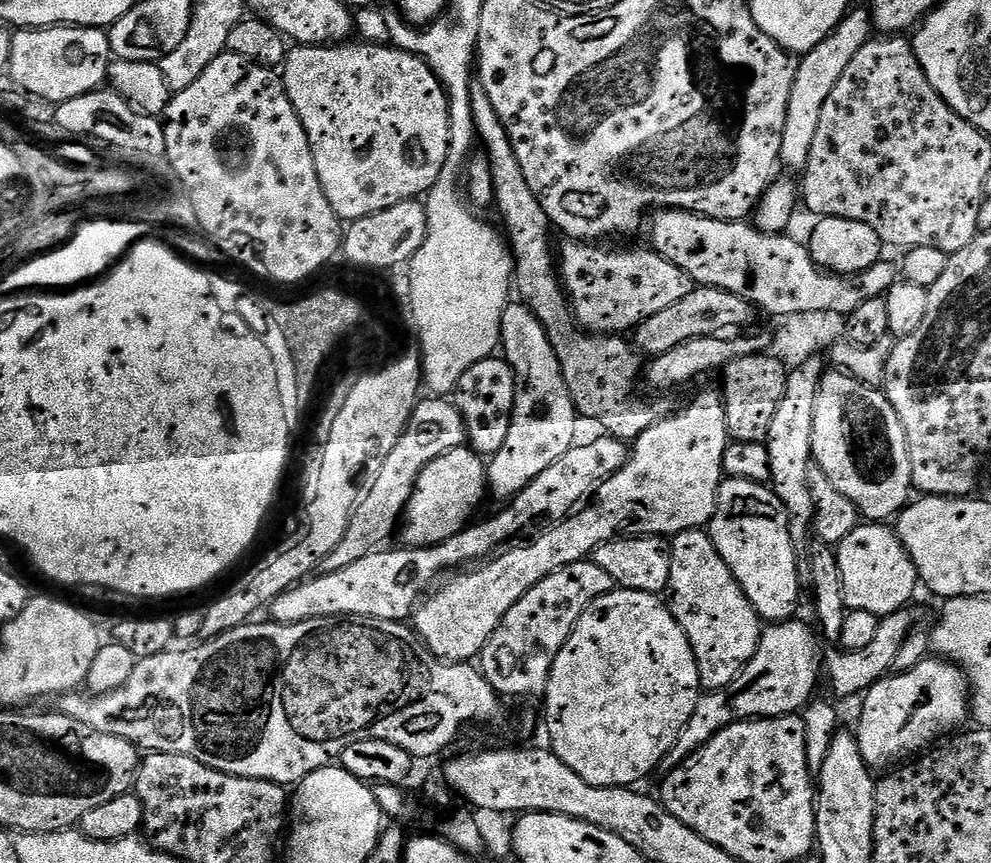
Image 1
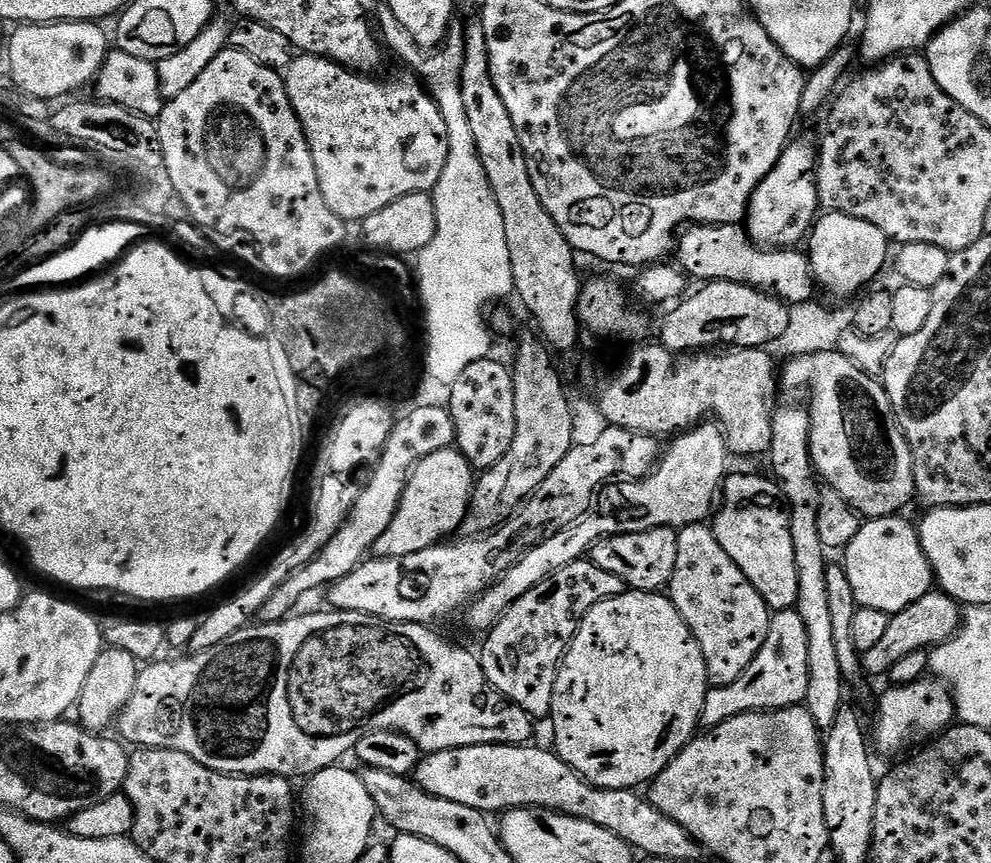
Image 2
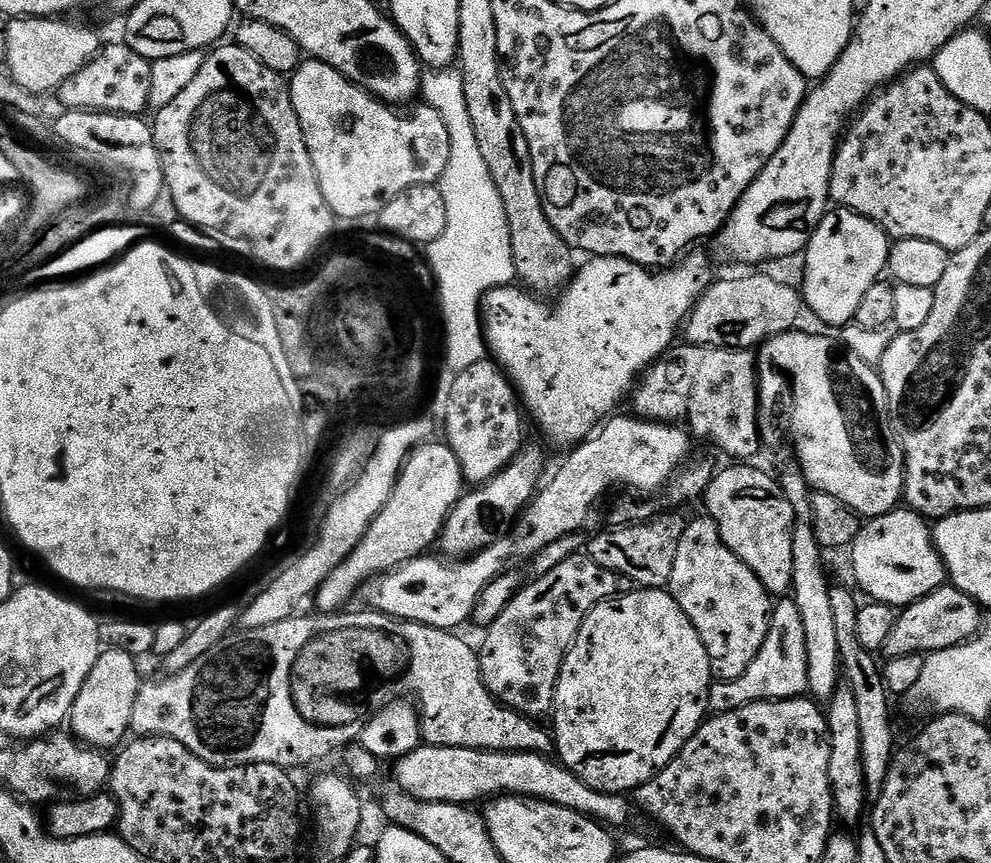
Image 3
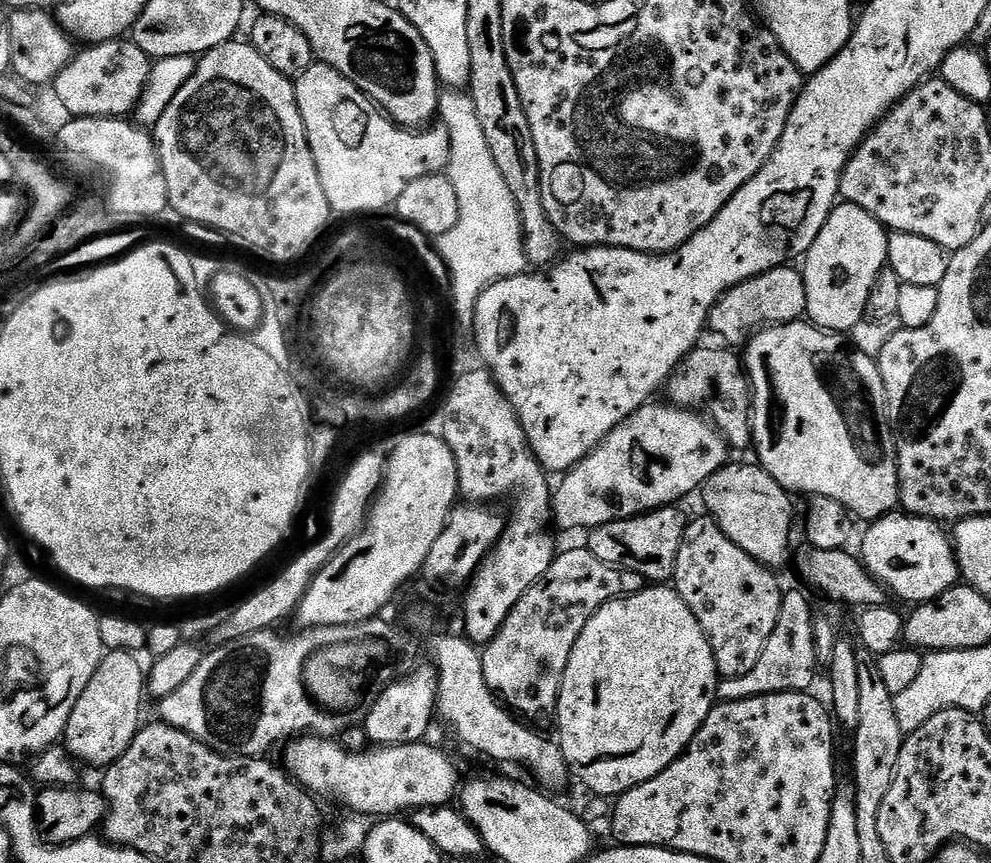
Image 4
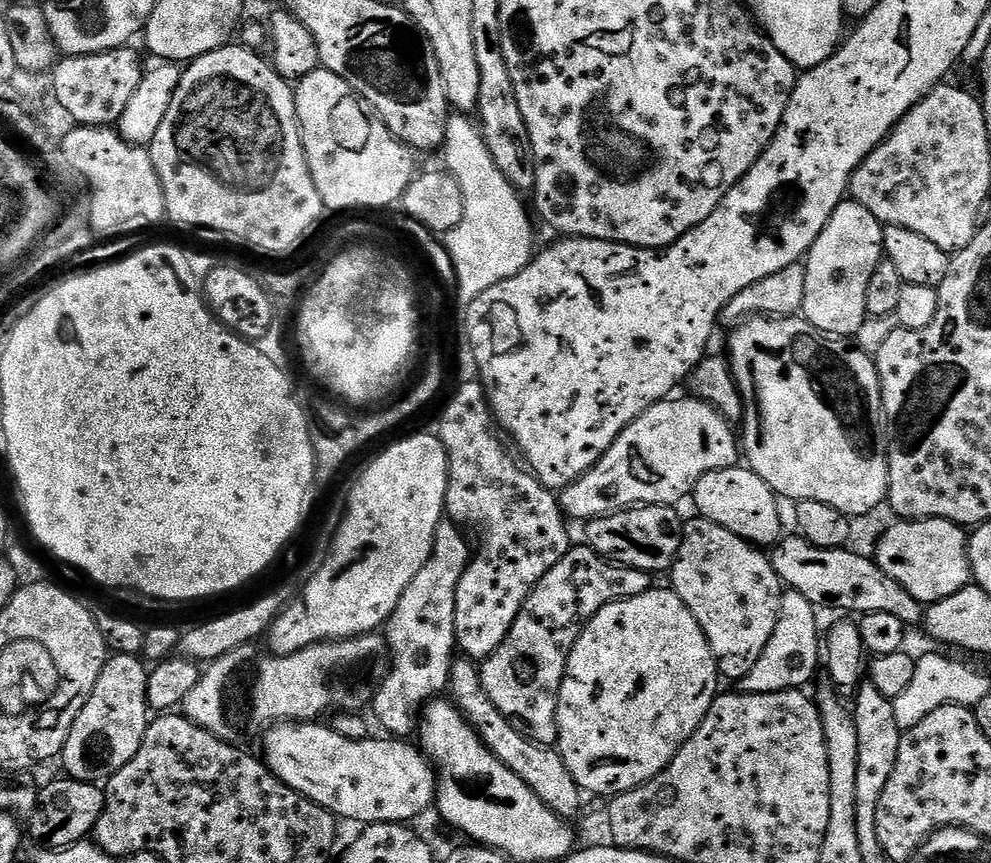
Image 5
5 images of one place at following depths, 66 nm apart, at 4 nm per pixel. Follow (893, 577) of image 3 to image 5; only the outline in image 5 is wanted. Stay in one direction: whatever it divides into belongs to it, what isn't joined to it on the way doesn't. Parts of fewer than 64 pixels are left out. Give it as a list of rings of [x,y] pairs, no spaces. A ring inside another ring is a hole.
[[[900,520],[884,532],[876,544],[876,565],[891,580],[910,590],[922,605],[942,602],[950,594],[969,587],[972,567],[968,561],[968,536],[961,525],[949,520]]]

